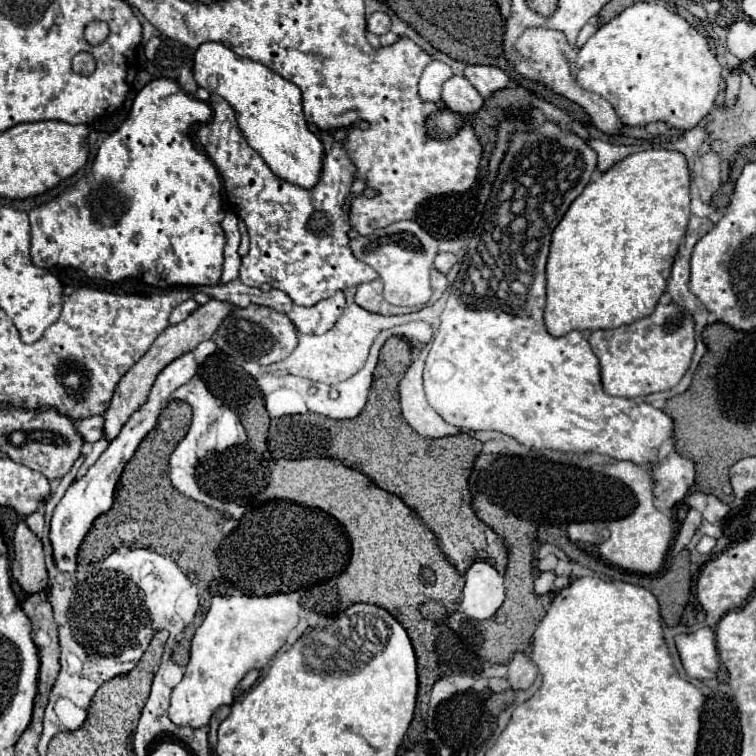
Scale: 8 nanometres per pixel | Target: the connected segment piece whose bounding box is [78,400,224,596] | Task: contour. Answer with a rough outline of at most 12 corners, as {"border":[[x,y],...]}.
{"border":[[168,402],[94,520],[78,564],[122,546],[174,558],[202,596],[224,516],[178,492],[192,408]]}

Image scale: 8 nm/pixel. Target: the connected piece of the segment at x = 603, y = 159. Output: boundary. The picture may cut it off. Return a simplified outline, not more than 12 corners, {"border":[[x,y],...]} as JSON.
{"border":[[602,140],[586,144],[598,154],[598,170],[636,152],[638,146],[610,144]]}

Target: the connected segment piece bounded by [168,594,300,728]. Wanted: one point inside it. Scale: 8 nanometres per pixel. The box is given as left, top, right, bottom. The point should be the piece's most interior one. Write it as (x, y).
(239, 633)

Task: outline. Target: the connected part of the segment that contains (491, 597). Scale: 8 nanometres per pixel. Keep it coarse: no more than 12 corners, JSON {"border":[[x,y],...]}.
{"border":[[488,562],[466,570],[460,612],[488,620],[504,598],[504,578]]}

